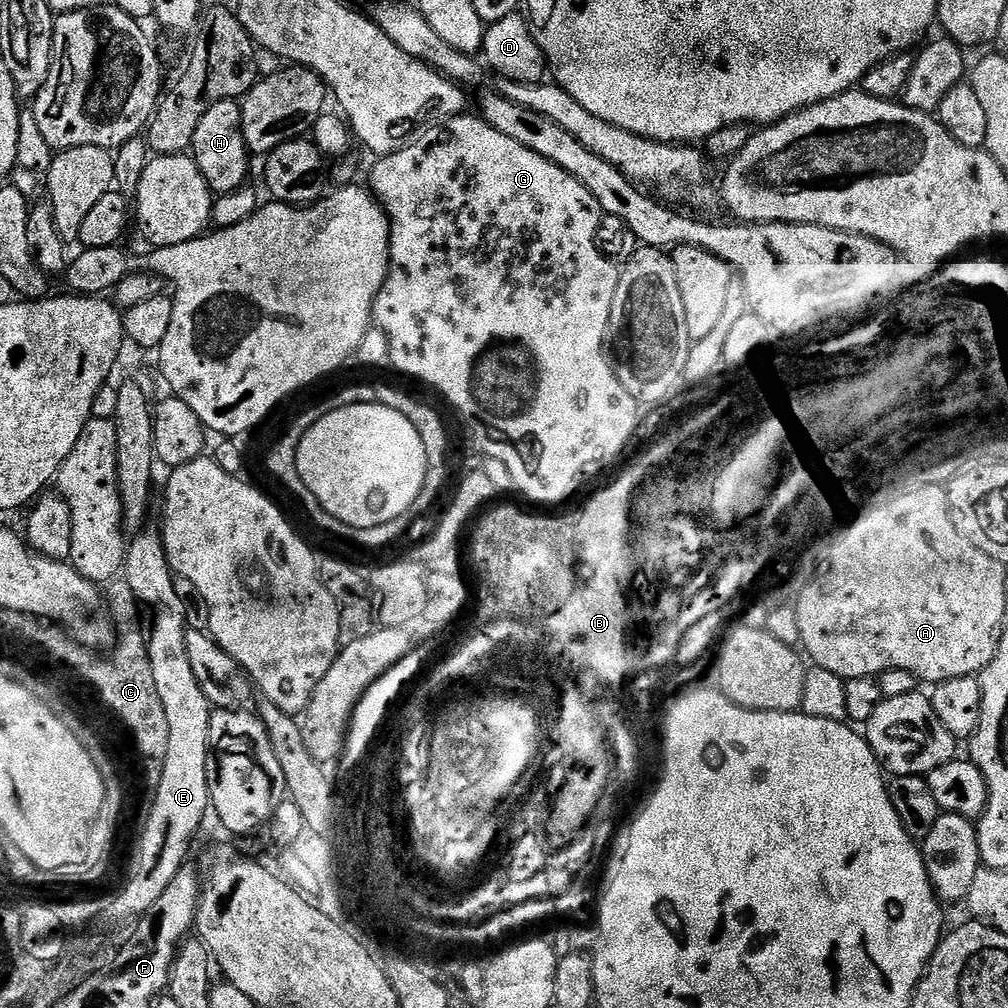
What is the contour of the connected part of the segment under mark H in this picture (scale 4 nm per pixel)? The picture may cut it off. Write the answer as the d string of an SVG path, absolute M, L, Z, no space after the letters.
M223 100L210 106L210 110L202 114L202 122L198 122L198 130L194 130L190 155L195 160L198 170L202 170L213 193L236 192L249 183L250 153L243 138L243 110L237 101Z

